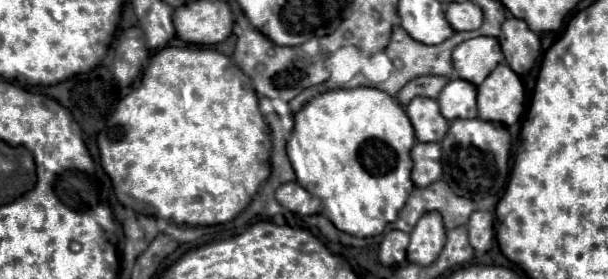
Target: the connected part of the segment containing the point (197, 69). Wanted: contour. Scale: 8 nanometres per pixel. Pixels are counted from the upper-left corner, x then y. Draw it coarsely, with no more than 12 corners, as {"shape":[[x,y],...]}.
{"shape":[[165,47],[97,139],[117,199],[233,221],[271,173],[251,79]]}

